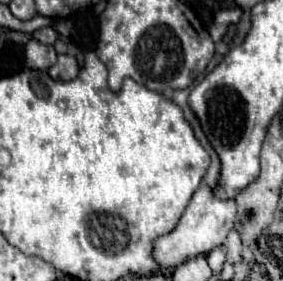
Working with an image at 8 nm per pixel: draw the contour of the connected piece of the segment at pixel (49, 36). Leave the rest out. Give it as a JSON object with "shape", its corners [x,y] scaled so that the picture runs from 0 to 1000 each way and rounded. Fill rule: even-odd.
{"shape":[[[166,93],[166,100],[138,100],[138,107],[117,114],[117,135],[138,142],[138,149],[152,149],[152,157],[166,157],[166,164],[187,164],[194,142],[201,142],[201,128],[208,128],[208,121],[201,121],[180,93]]]}

